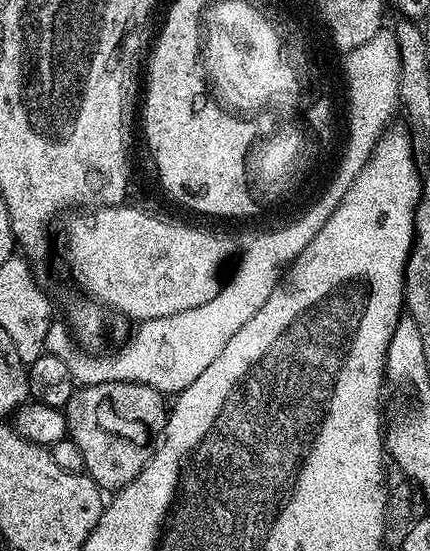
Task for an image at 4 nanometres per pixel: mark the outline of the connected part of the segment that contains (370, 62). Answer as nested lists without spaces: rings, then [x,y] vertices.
[[[392,31],[377,32],[375,38],[363,42],[363,46],[355,46],[355,50],[344,53],[343,60],[345,76],[349,79],[349,141],[341,152],[345,159],[344,168],[341,168],[340,177],[331,190],[314,199],[298,220],[255,237],[249,249],[242,254],[233,277],[222,283],[211,302],[203,302],[203,306],[195,306],[195,310],[179,310],[179,314],[140,321],[136,325],[137,333],[130,338],[129,344],[123,345],[121,352],[114,356],[93,356],[97,354],[90,354],[79,347],[73,352],[73,358],[66,360],[78,385],[131,382],[145,384],[162,394],[176,394],[191,386],[191,382],[195,382],[195,378],[199,378],[199,374],[203,374],[203,370],[207,370],[207,366],[223,354],[223,346],[231,342],[239,326],[255,318],[263,302],[267,302],[280,285],[289,265],[313,241],[327,218],[331,218],[333,211],[340,206],[343,194],[351,182],[355,182],[381,135],[390,127],[389,119],[393,111],[398,111],[401,62],[399,46]]]

